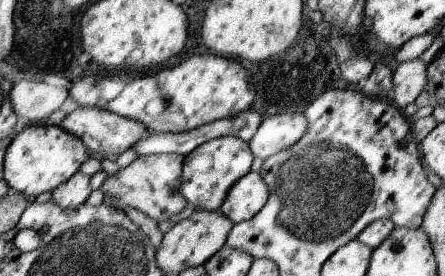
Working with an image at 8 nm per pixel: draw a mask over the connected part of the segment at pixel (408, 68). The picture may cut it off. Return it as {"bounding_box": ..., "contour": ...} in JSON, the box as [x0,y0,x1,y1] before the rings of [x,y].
{"bounding_box":[391,60,428,111],"contour":[[[408,60],[393,64],[393,85],[391,102],[404,111],[407,105],[414,102],[422,93],[427,82],[428,63],[418,60]]]}

